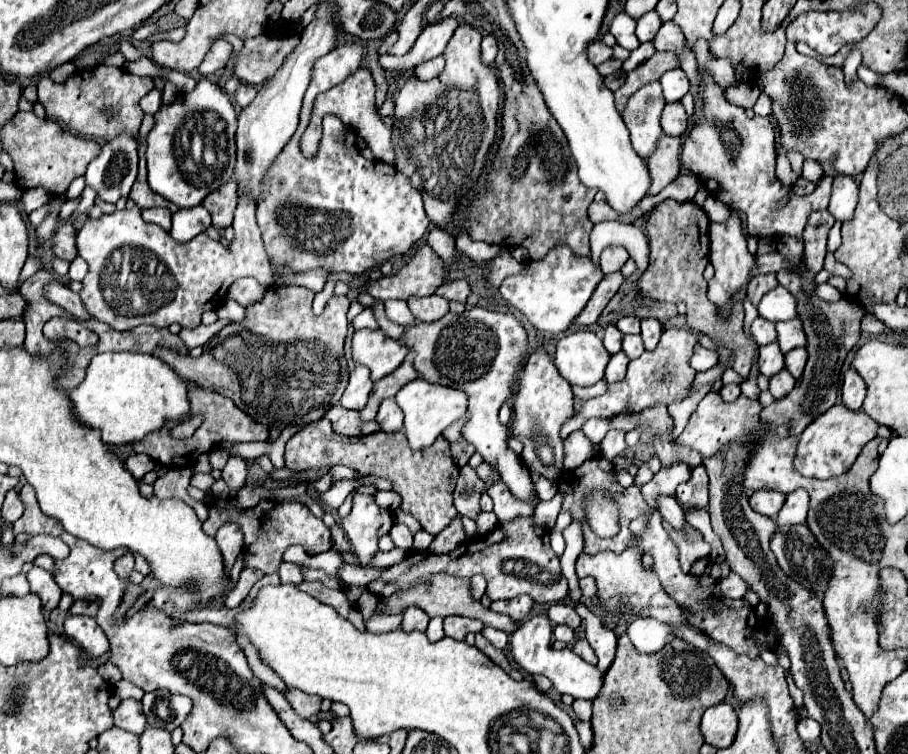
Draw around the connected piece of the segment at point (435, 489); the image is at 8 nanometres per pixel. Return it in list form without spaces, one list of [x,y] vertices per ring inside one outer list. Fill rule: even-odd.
[[[321,418],[313,424],[307,424],[297,434],[293,434],[285,446],[287,468],[321,470],[321,468],[331,468],[333,464],[343,464],[353,468],[359,474],[359,478],[375,474],[379,478],[393,482],[393,492],[401,496],[401,510],[419,520],[421,528],[433,536],[437,536],[457,514],[453,506],[453,492],[459,468],[453,462],[449,452],[449,442],[443,436],[437,438],[435,446],[415,452],[409,448],[403,432],[395,434],[375,432],[371,436],[347,438],[335,434],[331,422],[327,418]]]

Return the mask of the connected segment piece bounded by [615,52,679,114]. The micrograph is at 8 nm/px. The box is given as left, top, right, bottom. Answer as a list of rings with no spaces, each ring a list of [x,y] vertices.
[[[655,52],[647,62],[643,62],[635,70],[627,72],[623,86],[615,92],[615,106],[617,106],[619,114],[623,114],[631,94],[635,94],[641,86],[645,86],[653,80],[659,80],[667,70],[675,70],[675,68],[679,68],[679,56],[677,54]]]

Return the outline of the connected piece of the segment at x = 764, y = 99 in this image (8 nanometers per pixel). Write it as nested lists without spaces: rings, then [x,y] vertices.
[[[761,93],[753,107],[753,110],[757,115],[770,116],[772,114],[771,98],[765,93]]]

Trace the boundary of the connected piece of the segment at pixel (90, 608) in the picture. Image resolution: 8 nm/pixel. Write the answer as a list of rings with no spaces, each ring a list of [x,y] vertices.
[[[75,600],[69,608],[69,614],[85,614],[85,616],[97,616],[99,604],[91,600]]]

